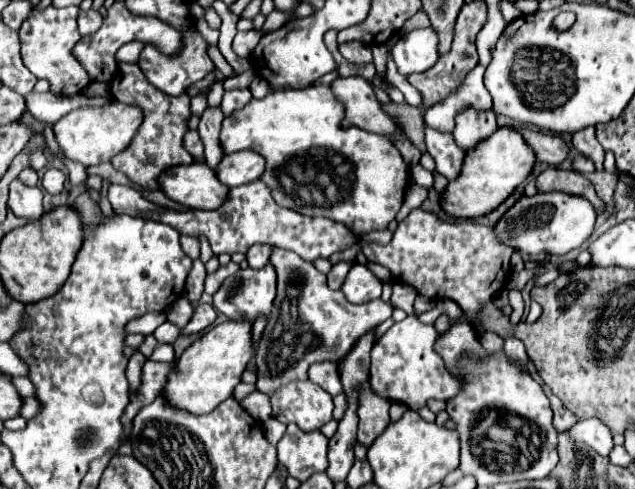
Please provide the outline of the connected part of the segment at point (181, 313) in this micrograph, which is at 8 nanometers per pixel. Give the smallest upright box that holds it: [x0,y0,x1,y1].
[168,295,194,329]

